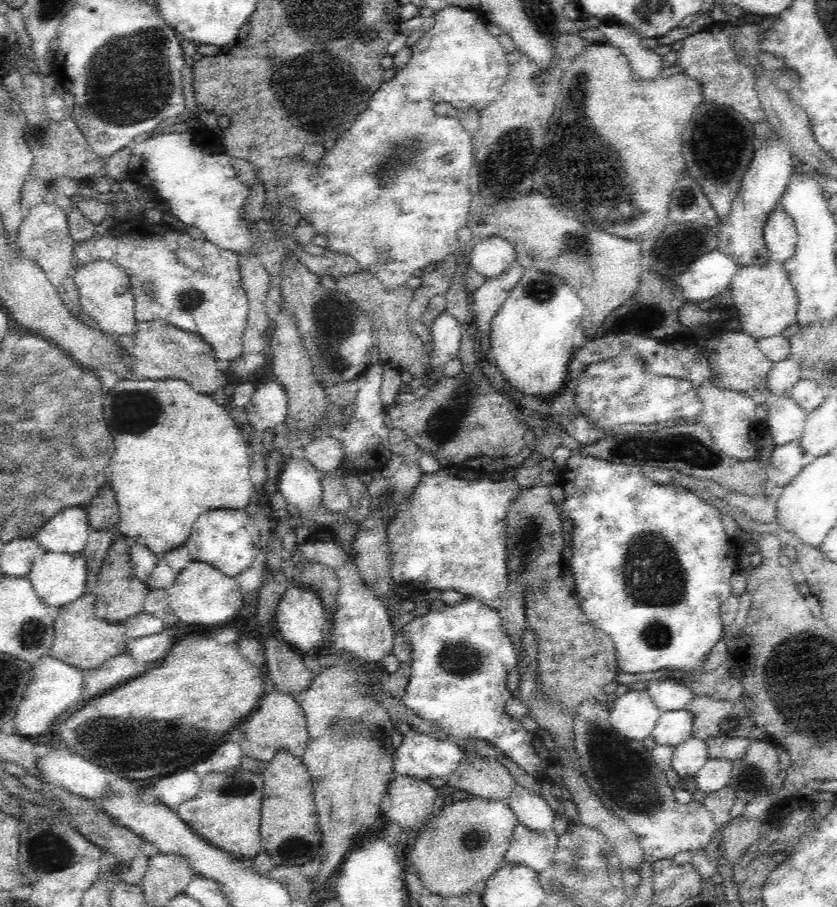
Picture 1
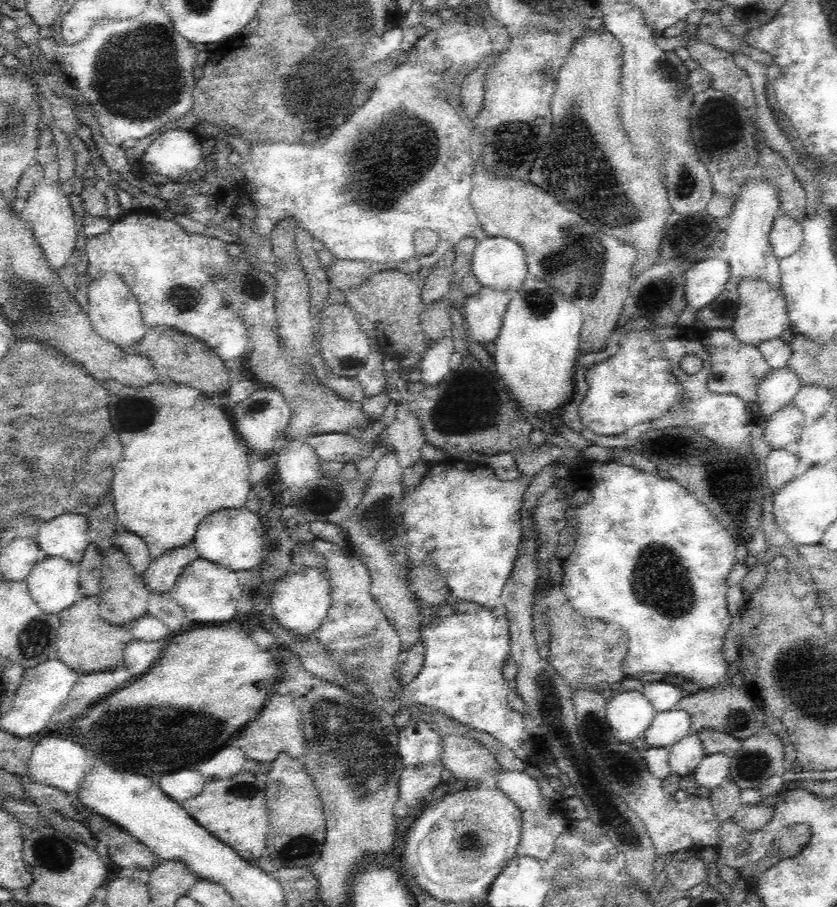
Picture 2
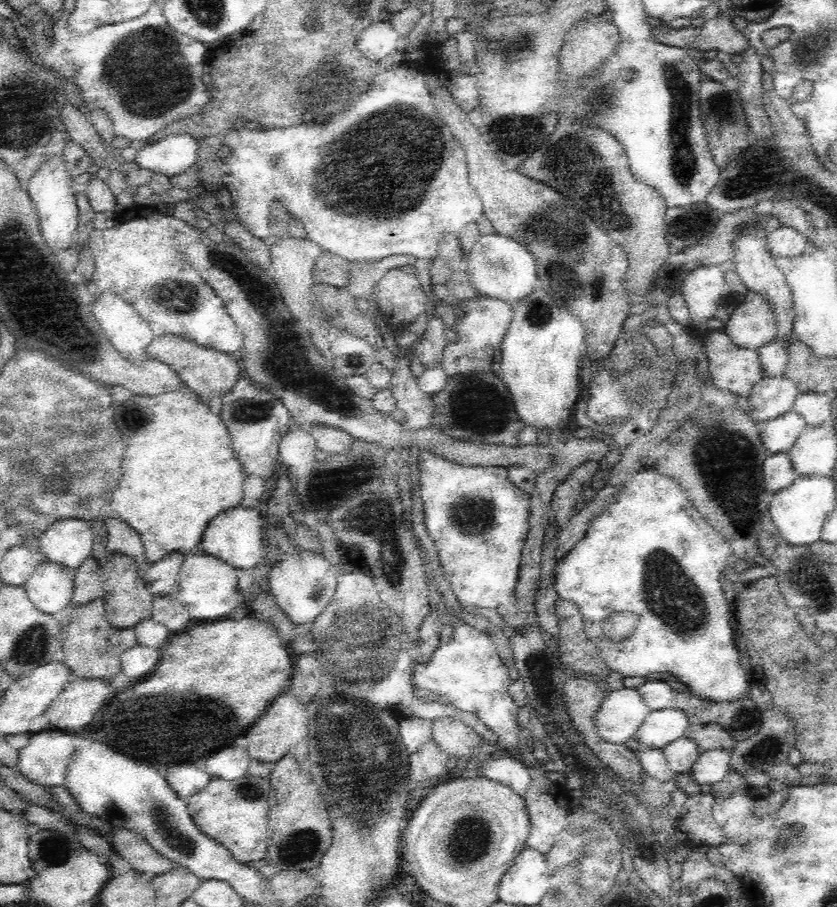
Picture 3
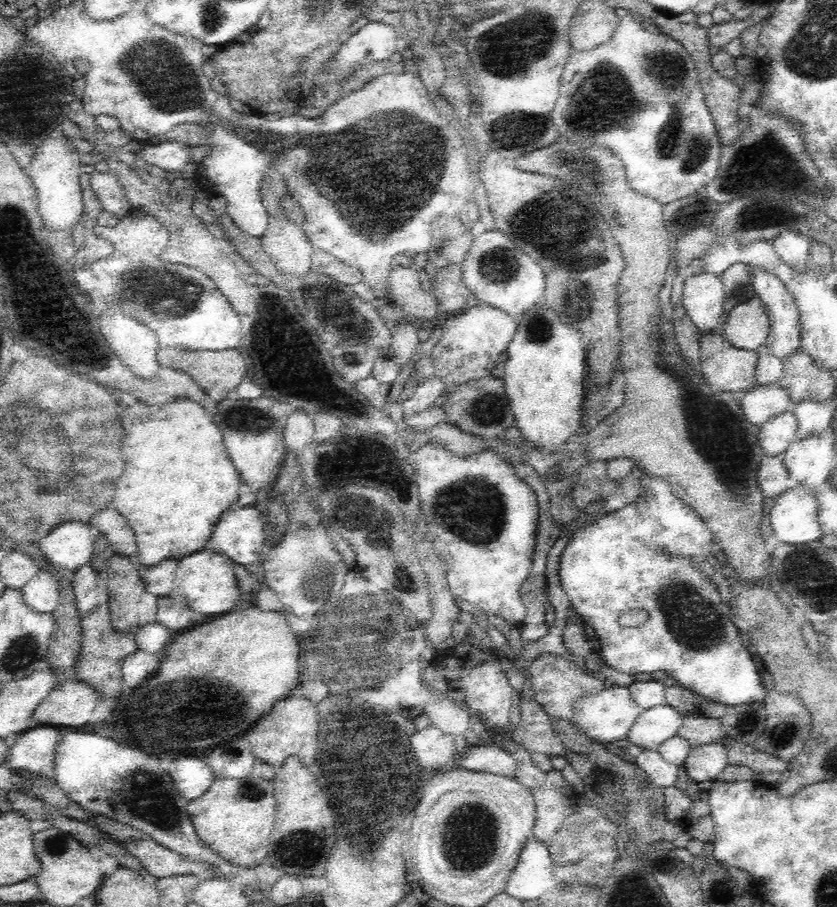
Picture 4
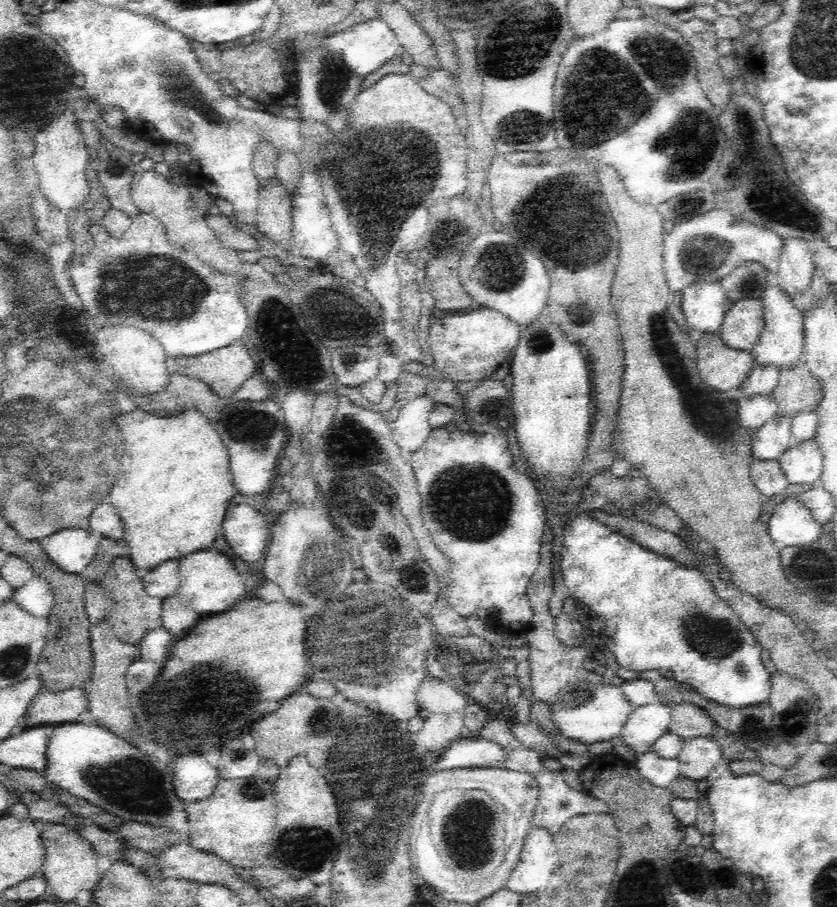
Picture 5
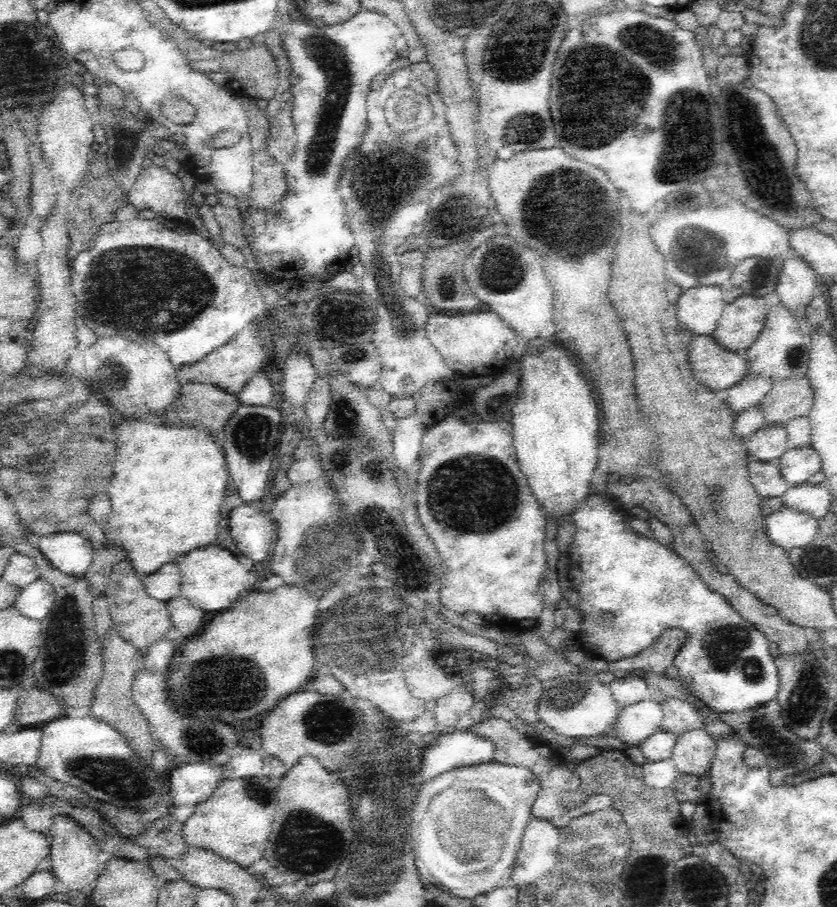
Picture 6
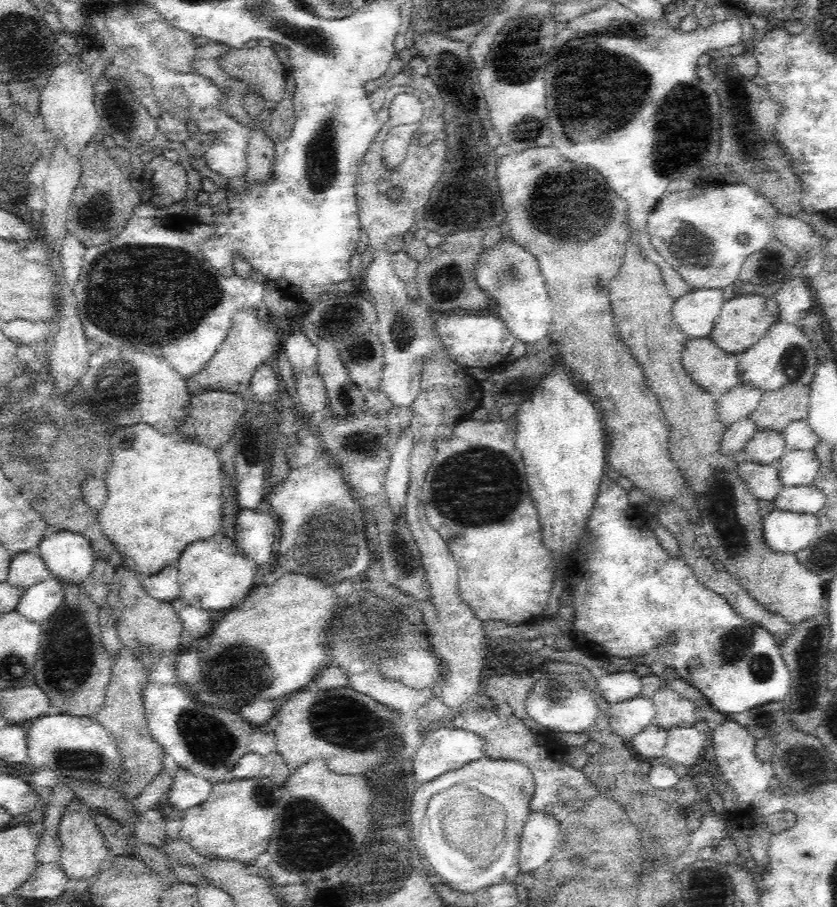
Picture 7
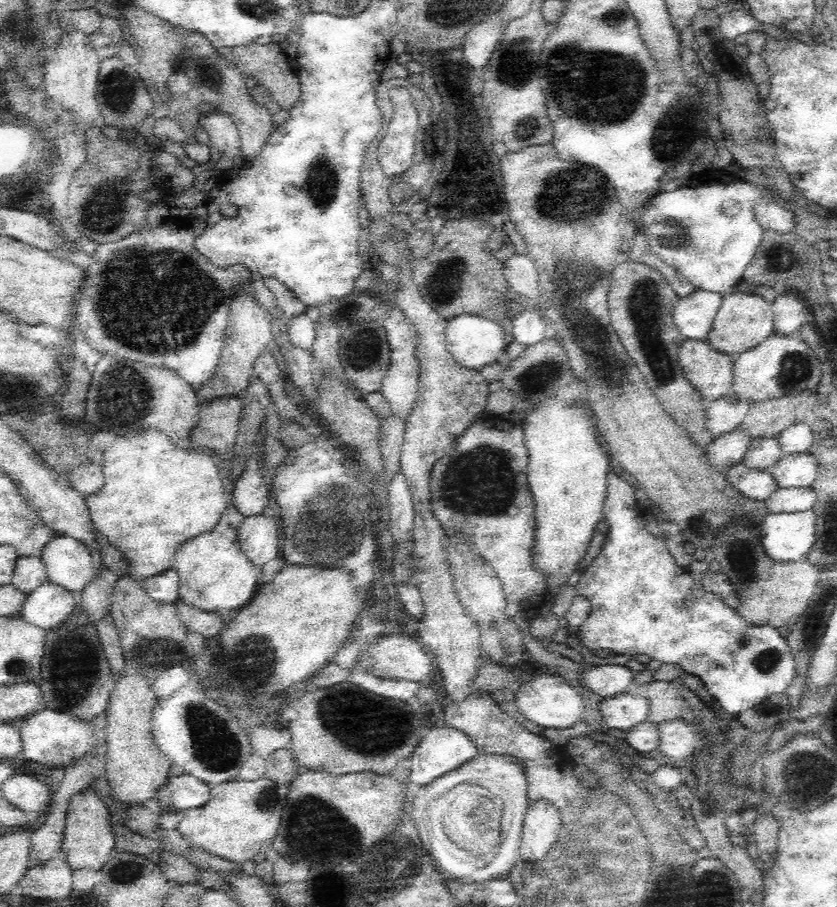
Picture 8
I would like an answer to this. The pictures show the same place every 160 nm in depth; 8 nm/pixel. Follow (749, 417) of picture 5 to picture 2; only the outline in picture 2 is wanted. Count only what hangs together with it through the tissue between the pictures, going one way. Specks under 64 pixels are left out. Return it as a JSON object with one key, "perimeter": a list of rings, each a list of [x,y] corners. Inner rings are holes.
{"perimeter":[[[790,367],[770,369],[756,388],[755,402],[759,406],[759,412],[764,414],[763,421],[777,410],[793,402],[794,395],[801,386],[798,375],[791,371]]]}

